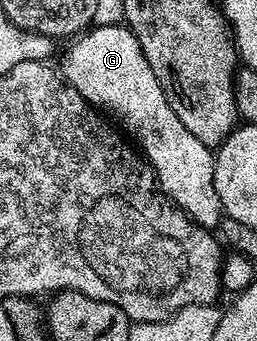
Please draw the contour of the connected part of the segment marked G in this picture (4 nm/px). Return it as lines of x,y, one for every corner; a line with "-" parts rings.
124,24
93,25
72,44
64,54
64,81
109,119
117,118
112,120
129,135
133,134
131,137
156,173
159,193
167,201
199,226
219,227
222,211
218,192
214,192
213,151
174,116
174,108
170,108
170,100
166,100
166,92
162,92
162,84
158,84
158,76
154,76
150,64
146,64
146,56
142,56
142,48
132,31

